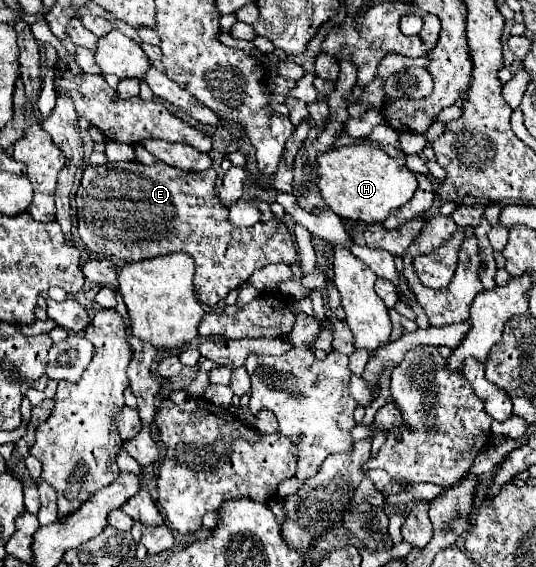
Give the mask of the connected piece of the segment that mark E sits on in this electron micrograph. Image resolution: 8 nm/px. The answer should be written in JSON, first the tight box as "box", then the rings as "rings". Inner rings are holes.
{"box":[76,161,298,307],"rings":[[[118,161],[100,167],[90,165],[86,167],[82,183],[76,191],[80,239],[90,247],[90,251],[114,255],[128,263],[170,255],[178,251],[188,253],[196,263],[194,289],[198,293],[198,299],[210,307],[224,299],[228,291],[246,285],[256,269],[262,269],[270,263],[294,265],[298,259],[298,249],[294,245],[288,225],[278,217],[272,217],[266,223],[256,223],[252,225],[252,229],[238,229],[230,225],[228,207],[222,205],[222,201],[218,199],[214,191],[214,181],[214,169],[202,173],[184,173],[160,161],[156,161],[154,165],[144,165],[138,161]]]}

